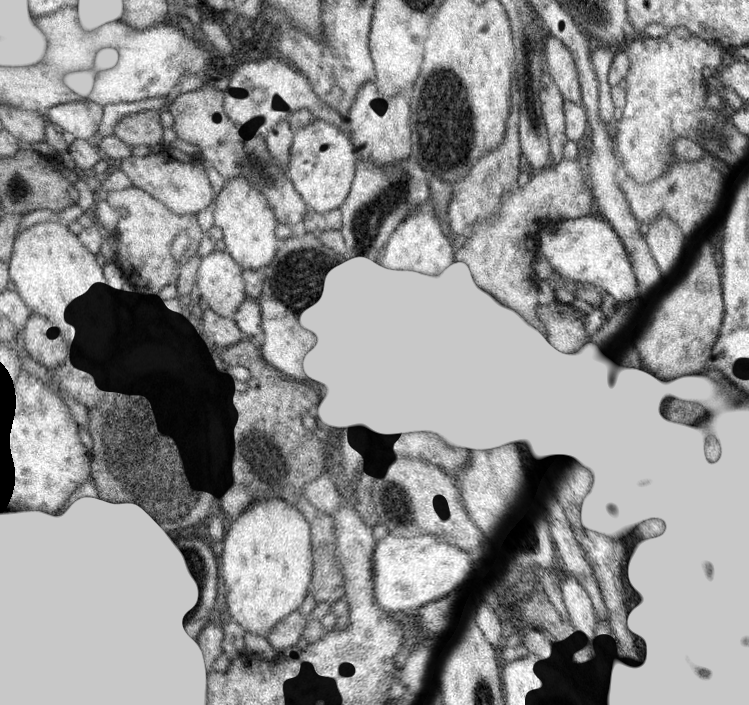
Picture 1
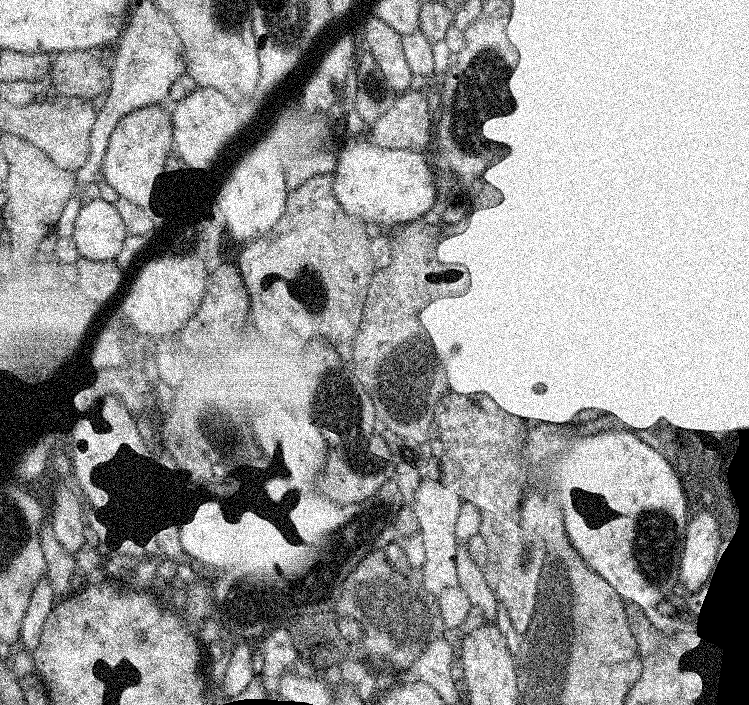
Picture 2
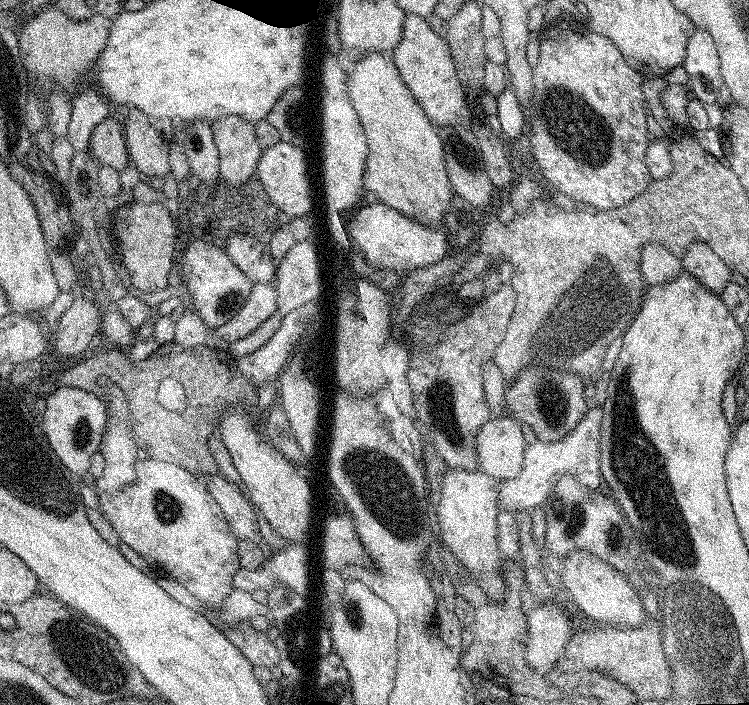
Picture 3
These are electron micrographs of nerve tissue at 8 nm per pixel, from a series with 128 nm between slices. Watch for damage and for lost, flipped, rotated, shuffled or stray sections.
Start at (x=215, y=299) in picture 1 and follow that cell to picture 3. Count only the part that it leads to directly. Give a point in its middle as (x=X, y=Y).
(x=219, y=292)

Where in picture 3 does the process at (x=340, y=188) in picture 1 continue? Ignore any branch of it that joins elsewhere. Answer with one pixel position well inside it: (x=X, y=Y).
(x=294, y=181)

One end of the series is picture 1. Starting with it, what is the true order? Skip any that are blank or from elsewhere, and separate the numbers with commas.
1, 2, 3

